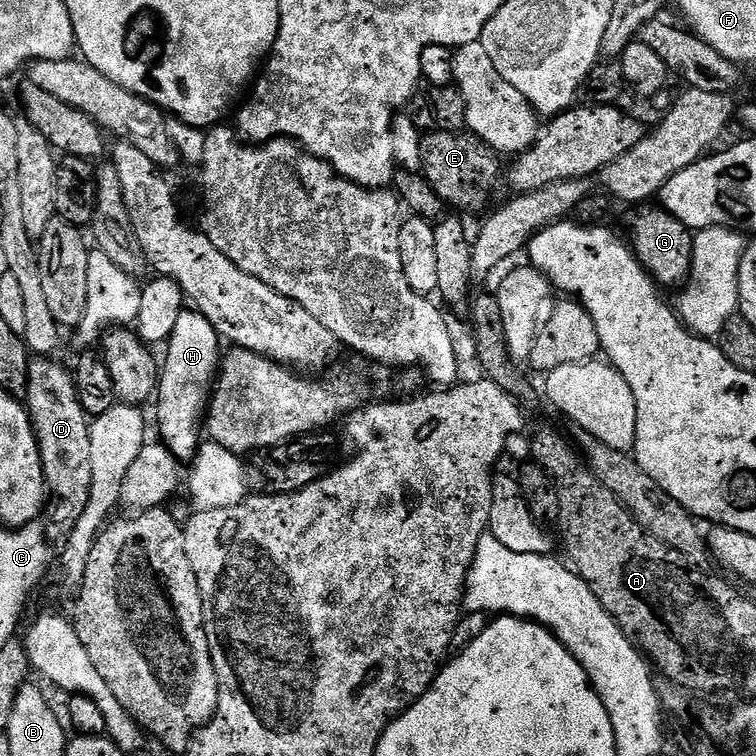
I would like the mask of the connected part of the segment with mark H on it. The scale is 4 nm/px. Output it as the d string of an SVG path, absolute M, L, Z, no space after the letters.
M185 310L180 313L171 336L166 341L168 357L163 357L160 369L160 386L156 416L160 419L160 436L170 451L181 462L195 461L202 443L202 421L206 416L206 405L213 395L214 385L222 361L222 337L199 310Z

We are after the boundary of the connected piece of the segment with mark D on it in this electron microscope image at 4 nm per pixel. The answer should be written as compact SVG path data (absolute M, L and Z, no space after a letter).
M33 357L28 366L24 404L31 418L43 460L43 474L48 501L42 518L44 535L49 541L67 539L86 503L89 502L93 470L89 430L90 418L77 398L75 375L51 357Z

